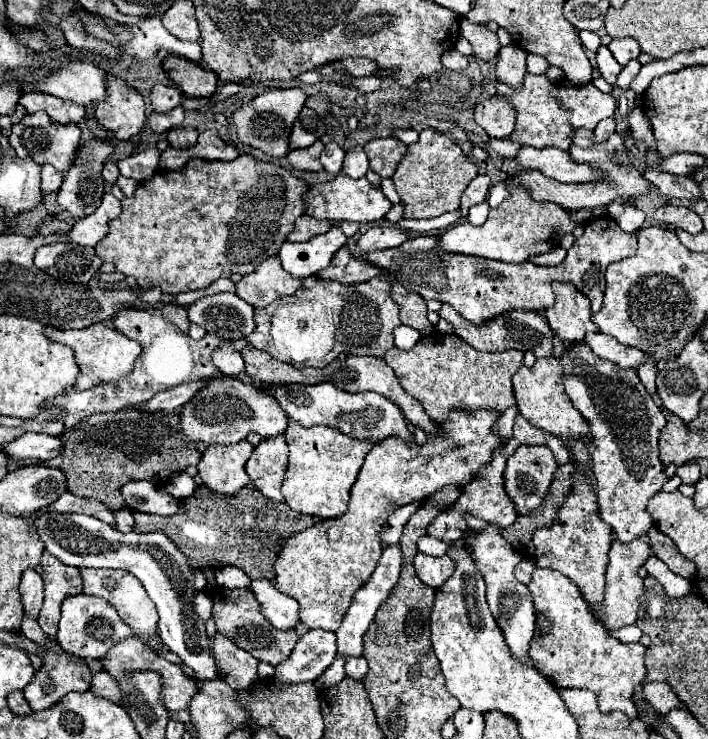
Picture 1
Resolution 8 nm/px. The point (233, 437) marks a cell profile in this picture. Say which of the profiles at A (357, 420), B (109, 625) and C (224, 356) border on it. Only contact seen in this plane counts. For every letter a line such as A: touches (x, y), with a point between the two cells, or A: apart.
A: touches (275, 400)
B: apart
C: touches (230, 376)

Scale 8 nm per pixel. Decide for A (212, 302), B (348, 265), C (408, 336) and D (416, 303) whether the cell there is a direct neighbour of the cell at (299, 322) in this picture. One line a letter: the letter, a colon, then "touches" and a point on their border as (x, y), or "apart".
A: touches (254, 324)
B: touches (348, 284)
C: touches (393, 335)
D: touches (395, 302)

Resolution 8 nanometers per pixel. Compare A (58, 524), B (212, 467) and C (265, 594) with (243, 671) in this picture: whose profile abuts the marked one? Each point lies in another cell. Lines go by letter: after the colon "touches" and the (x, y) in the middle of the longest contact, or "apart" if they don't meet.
A: touches (214, 659)
B: apart
C: apart

